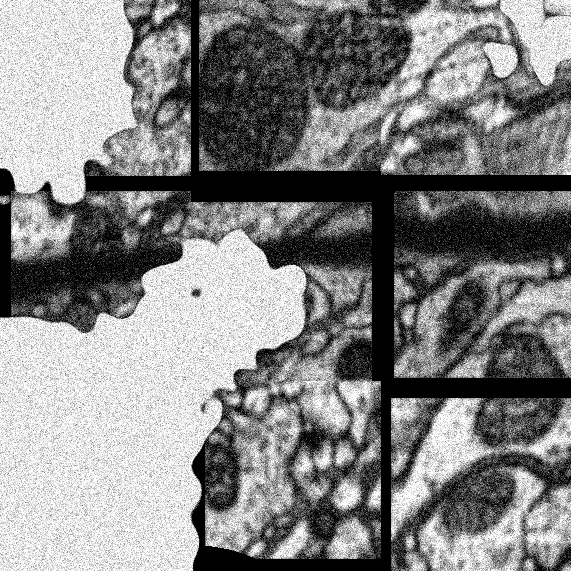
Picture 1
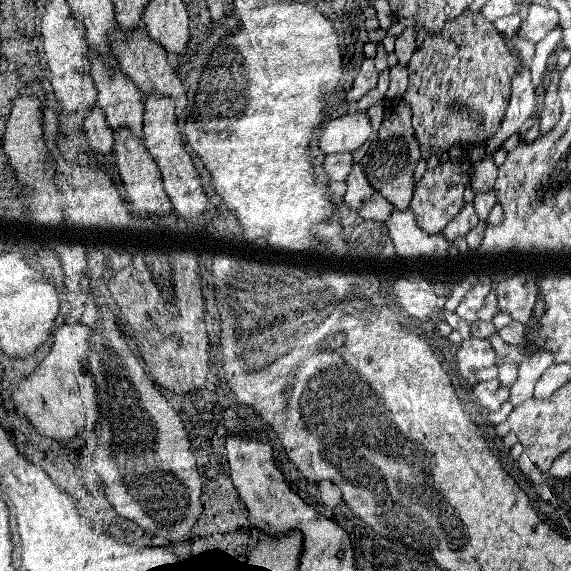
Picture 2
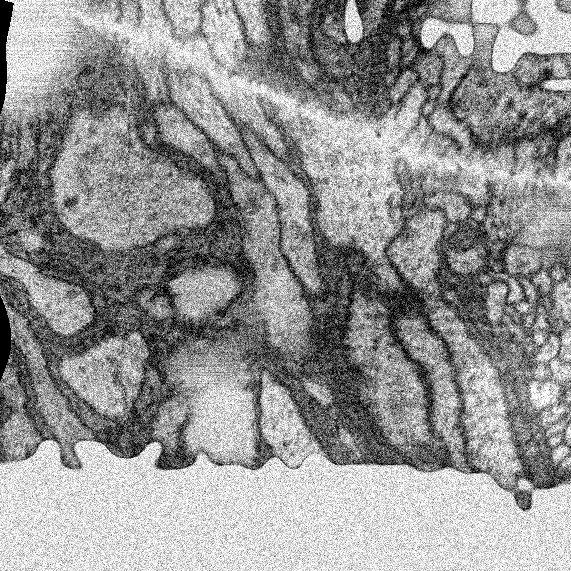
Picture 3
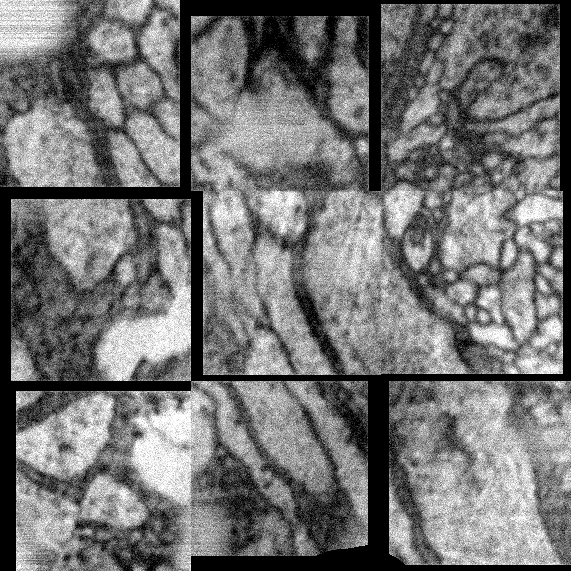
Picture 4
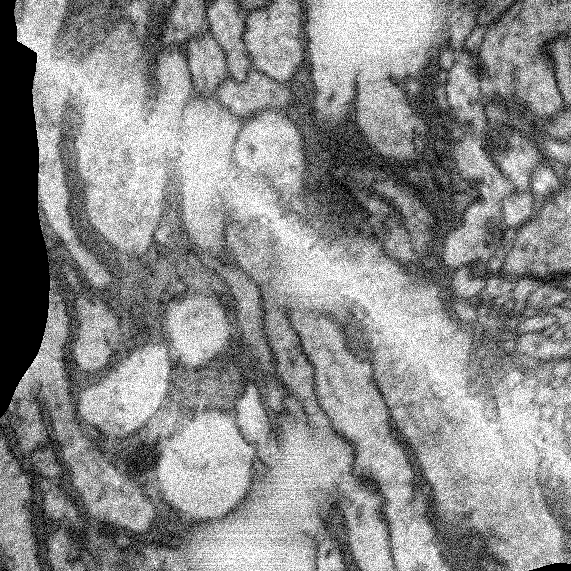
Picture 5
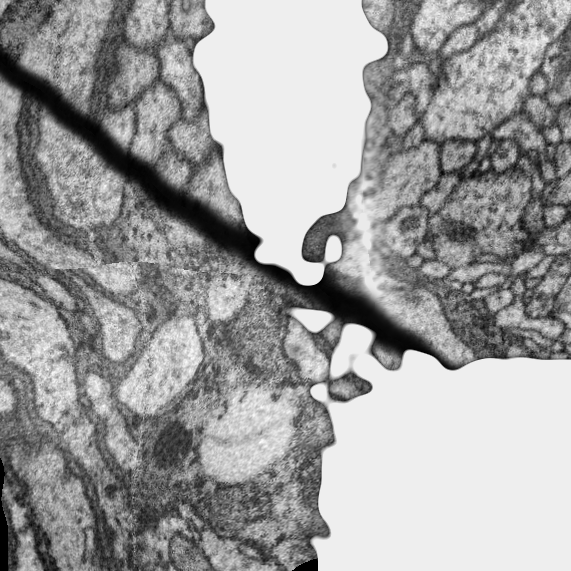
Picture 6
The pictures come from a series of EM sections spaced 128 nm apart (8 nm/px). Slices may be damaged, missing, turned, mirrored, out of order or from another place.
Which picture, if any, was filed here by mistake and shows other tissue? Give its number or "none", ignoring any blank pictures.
1

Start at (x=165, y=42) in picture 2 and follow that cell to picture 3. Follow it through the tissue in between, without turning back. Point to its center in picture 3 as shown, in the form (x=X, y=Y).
(x=221, y=24)

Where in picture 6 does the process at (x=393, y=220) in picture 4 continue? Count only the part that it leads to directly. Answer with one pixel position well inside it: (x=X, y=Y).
(x=409, y=176)

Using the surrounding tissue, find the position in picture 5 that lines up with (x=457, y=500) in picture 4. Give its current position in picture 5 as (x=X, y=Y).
(x=467, y=514)

